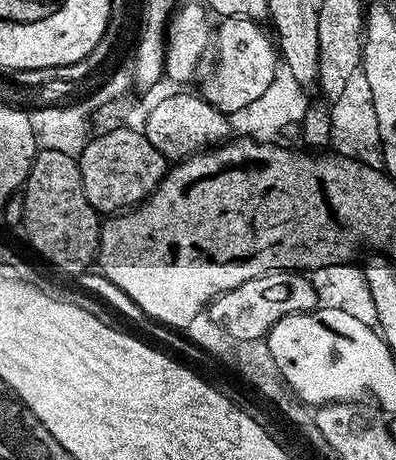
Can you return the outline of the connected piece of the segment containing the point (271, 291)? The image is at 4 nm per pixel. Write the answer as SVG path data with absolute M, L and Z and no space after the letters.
M276 271L254 277L219 294L209 306L214 323L237 340L262 342L268 331L285 315L312 312L320 304L310 276L299 271Z

